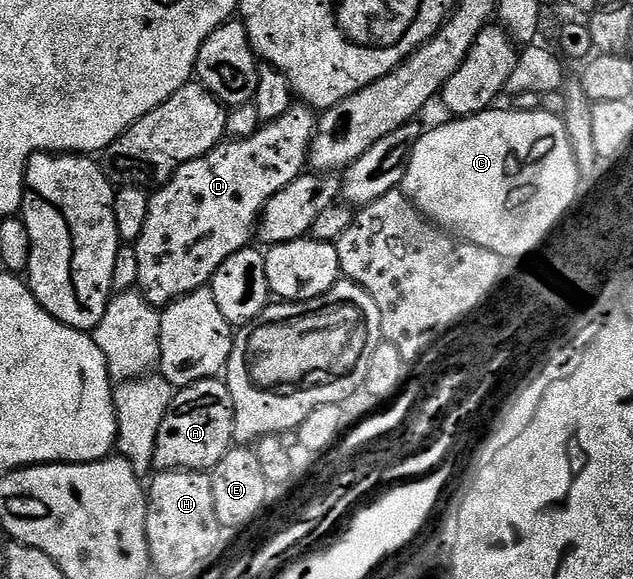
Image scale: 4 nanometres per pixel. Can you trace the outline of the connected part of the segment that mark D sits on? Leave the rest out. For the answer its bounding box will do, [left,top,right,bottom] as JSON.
[134,105,318,309]

